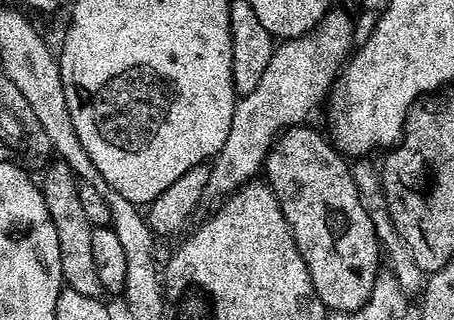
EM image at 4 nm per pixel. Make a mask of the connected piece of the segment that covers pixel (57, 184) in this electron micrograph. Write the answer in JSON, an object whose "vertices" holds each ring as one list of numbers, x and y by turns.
{"vertices":[[56,161,42,178,42,190,50,221,54,221,54,229,58,229,58,253,66,286,74,289,74,293,86,293,86,297,99,296,102,288,98,272,94,269,94,252,90,245,92,226,90,221,86,221,86,213,82,210,77,175,63,161]]}

